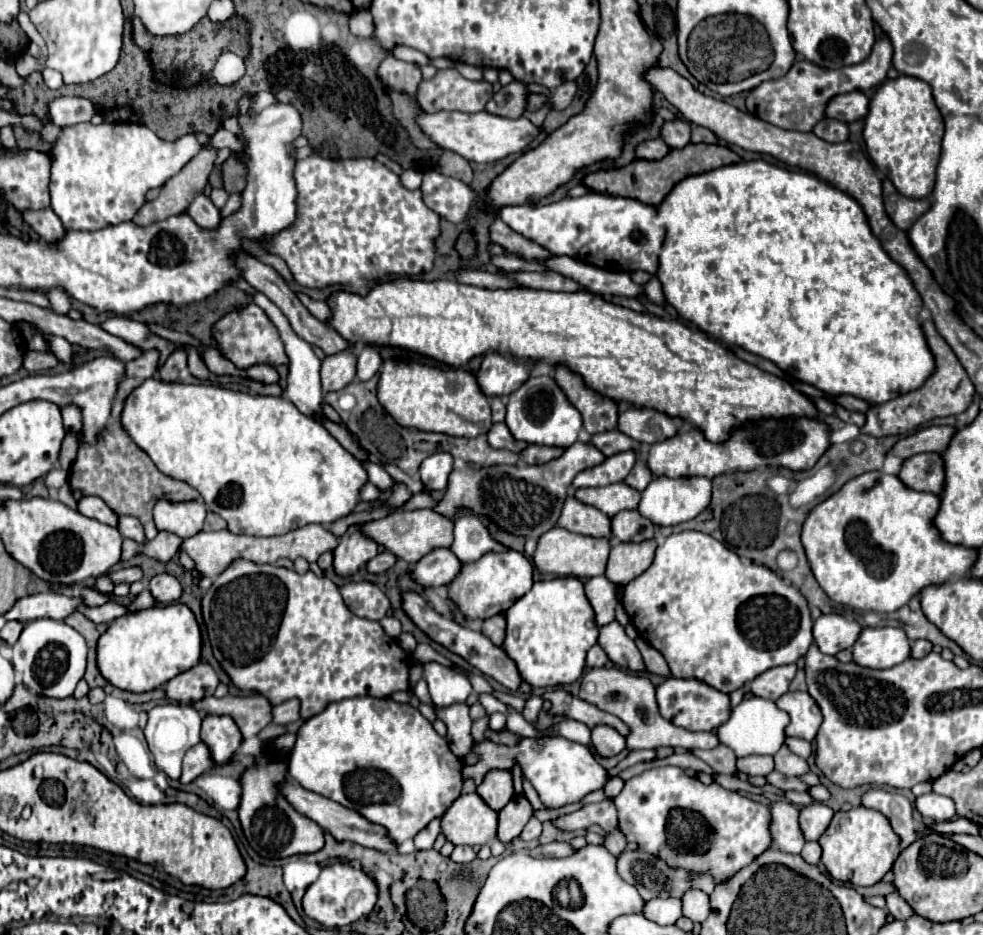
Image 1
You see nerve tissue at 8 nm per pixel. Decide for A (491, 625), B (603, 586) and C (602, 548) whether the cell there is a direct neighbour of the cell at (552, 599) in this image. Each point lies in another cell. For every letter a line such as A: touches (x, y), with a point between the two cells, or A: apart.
A: touches (505, 629)
B: touches (591, 606)
C: touches (569, 575)

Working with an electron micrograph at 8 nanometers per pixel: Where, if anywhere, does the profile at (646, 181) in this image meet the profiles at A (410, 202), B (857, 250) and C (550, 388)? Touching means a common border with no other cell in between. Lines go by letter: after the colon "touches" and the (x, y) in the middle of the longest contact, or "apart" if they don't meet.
A: apart
B: touches (694, 175)
C: apart

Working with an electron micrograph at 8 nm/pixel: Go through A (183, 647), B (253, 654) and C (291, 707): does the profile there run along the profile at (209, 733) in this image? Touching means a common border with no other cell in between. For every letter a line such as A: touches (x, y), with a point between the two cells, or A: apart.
A: apart
B: apart
C: apart

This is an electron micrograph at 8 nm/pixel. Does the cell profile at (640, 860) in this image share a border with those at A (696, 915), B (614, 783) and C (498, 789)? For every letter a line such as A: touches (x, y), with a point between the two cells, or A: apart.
A: touches (697, 889)
B: apart
C: apart

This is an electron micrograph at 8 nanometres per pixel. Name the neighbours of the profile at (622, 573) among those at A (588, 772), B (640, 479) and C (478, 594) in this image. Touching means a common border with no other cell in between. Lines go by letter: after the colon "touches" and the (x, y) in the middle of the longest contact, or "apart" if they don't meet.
A: apart
B: apart
C: apart

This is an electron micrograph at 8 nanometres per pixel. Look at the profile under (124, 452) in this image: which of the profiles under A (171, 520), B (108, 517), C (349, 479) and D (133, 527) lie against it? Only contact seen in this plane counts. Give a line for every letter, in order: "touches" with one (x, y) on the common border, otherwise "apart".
A: touches (169, 501)
B: touches (103, 501)
C: touches (154, 463)
D: touches (138, 520)

